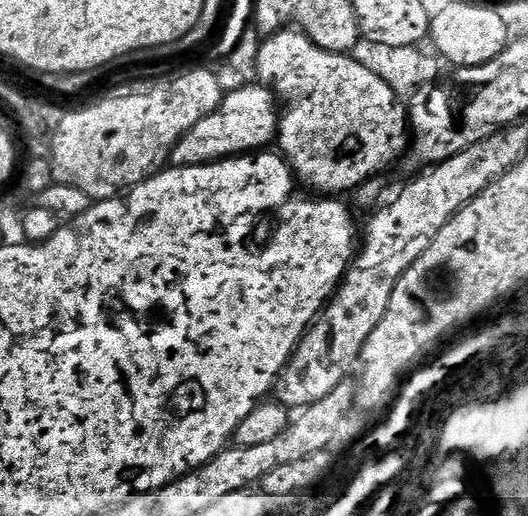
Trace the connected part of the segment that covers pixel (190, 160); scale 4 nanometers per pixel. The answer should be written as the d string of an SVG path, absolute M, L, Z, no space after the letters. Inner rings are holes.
M246 85L228 92L212 113L203 117L199 125L195 125L177 142L171 156L172 166L194 167L268 148L277 137L278 100L270 88L264 85L256 86Z

